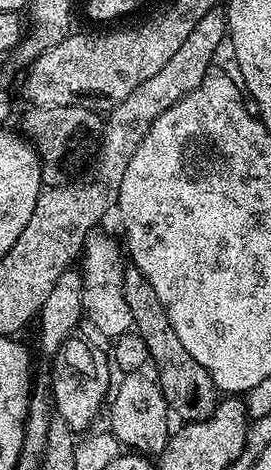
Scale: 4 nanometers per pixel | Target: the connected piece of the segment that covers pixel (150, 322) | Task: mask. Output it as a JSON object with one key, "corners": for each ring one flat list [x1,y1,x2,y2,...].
{"corners":[[133,264,128,265,124,272,124,298,132,309,137,333,147,346,150,365,155,365,154,373,159,387,163,389,170,413,184,414,182,417,188,422,211,417,221,398,215,381,209,372,205,372,205,368,201,368,201,364,197,364,197,360,193,360,193,356,189,356,185,344,181,344,181,339,177,337,177,332,173,332,173,324,169,324,165,304,161,304,157,292,153,292,153,284,149,284,149,280,145,280,145,276]]}

